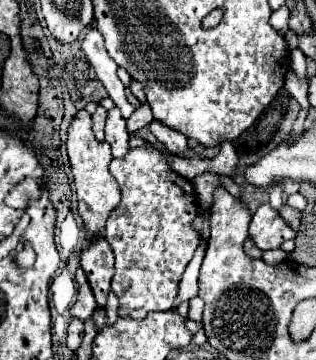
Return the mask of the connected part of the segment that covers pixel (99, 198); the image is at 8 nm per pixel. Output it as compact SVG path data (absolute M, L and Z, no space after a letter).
M85 109L79 111L79 115L73 119L73 123L69 127L67 155L69 155L71 171L73 171L73 179L75 179L79 215L81 215L85 229L87 229L87 241L93 241L93 239L103 235L109 215L117 209L117 205L121 201L121 189L107 169L109 161L111 161L109 143L99 143L95 139L93 129L91 129L91 115Z

